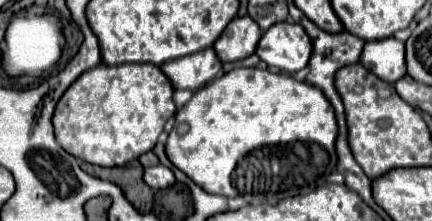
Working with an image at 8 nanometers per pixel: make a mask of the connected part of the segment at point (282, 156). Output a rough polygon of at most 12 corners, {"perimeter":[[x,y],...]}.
{"perimeter":[[232,69],[166,155],[248,205],[336,171],[336,117],[286,73]]}

